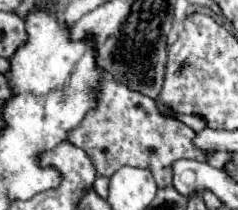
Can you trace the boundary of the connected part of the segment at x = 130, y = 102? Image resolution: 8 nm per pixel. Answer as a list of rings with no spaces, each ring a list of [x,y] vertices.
[[[102,80],[102,94],[98,106],[86,114],[78,128],[70,130],[68,140],[80,146],[94,162],[98,174],[112,176],[122,166],[148,168],[158,186],[172,186],[172,162],[178,158],[206,160],[208,152],[194,148],[194,130],[174,118],[164,118],[156,102],[144,94],[128,90],[114,80]]]

